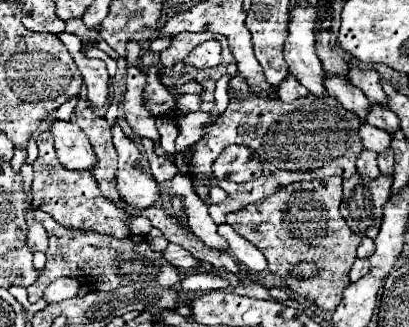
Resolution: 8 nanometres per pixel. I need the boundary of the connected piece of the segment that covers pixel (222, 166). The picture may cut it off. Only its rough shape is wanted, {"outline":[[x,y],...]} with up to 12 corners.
{"outline":[[226,147],[214,161],[218,179],[246,183],[262,175],[250,147]]}

